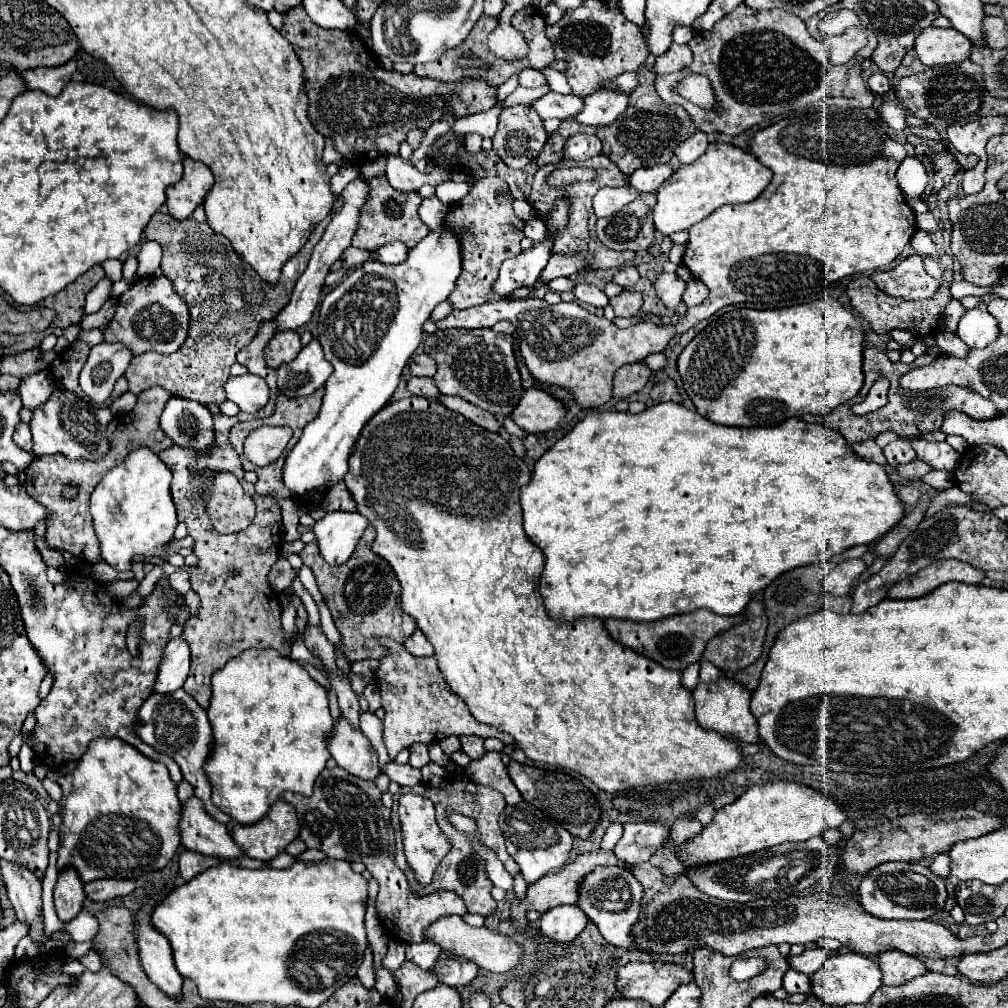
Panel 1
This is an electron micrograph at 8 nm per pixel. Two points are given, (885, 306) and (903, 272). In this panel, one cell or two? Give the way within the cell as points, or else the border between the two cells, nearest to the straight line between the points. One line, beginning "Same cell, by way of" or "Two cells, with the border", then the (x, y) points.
Two cells, with the border (870, 276), (870, 279), (880, 288), (880, 291), (883, 291), (886, 295), (910, 301), (932, 299), (941, 287), (941, 280)

